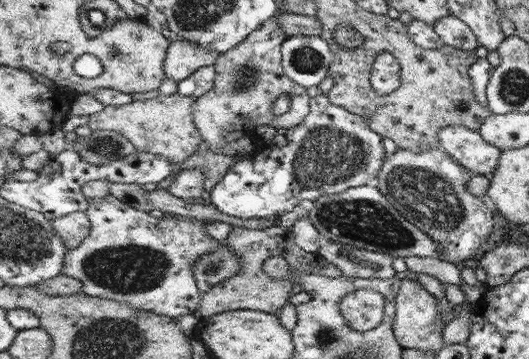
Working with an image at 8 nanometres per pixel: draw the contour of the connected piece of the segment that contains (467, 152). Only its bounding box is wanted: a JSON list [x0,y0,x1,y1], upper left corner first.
[439,126,502,175]

